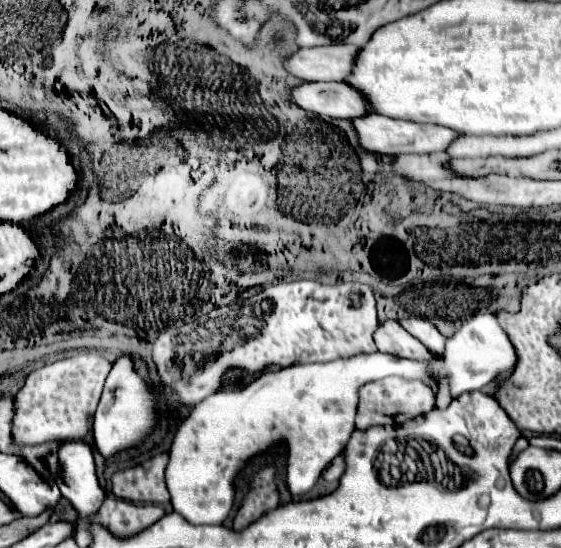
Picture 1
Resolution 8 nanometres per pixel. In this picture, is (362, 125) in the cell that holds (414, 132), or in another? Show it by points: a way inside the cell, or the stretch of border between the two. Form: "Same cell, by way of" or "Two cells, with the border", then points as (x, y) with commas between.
Same cell, by way of (388, 124)

